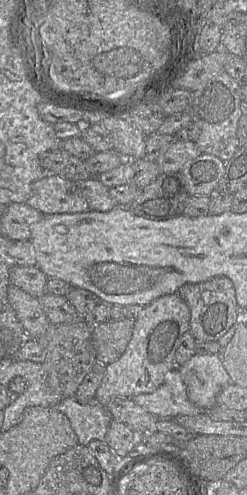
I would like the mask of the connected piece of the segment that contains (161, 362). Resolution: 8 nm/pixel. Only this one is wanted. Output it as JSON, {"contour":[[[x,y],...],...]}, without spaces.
{"contour":[[[178,294],[161,296],[145,306],[140,316],[134,320],[132,336],[125,351],[116,361],[106,366],[94,401],[105,407],[115,397],[132,398],[142,393],[154,392],[163,383],[165,374],[175,368],[175,352],[187,331],[190,331],[190,310]]]}

